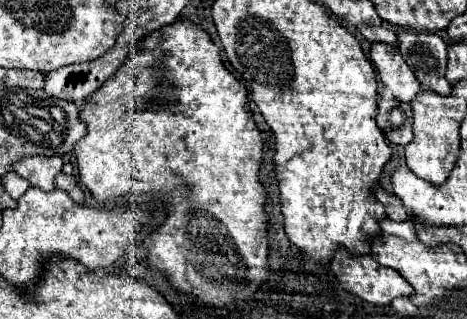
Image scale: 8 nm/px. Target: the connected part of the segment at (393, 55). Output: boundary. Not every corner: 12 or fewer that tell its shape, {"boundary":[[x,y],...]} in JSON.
{"boundary":[[372,43],[382,83],[398,101],[422,91],[394,45]]}

